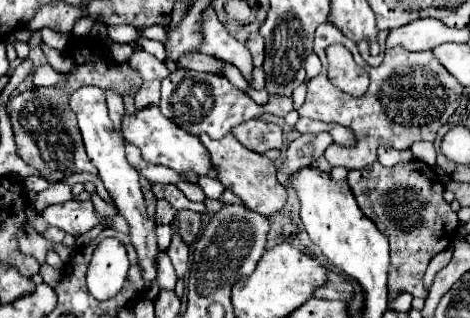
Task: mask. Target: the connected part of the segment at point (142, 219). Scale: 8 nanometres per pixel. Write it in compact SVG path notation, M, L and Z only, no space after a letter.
M81 87L69 95L69 107L77 115L77 123L79 123L81 135L83 135L83 143L85 143L89 161L97 167L105 189L109 191L109 195L113 197L113 201L119 207L119 213L131 225L129 237L131 237L131 243L135 245L135 249L139 253L141 267L145 269L147 297L155 299L155 295L159 293L159 287L155 285L155 267L153 267L155 255L159 251L157 239L155 239L155 221L151 221L145 213L145 201L143 201L143 193L141 193L141 185L139 185L139 173L135 171L135 167L129 165L129 161L125 157L125 139L121 137L121 133L113 127L113 123L109 119L109 109L105 103L105 91L99 87Z

